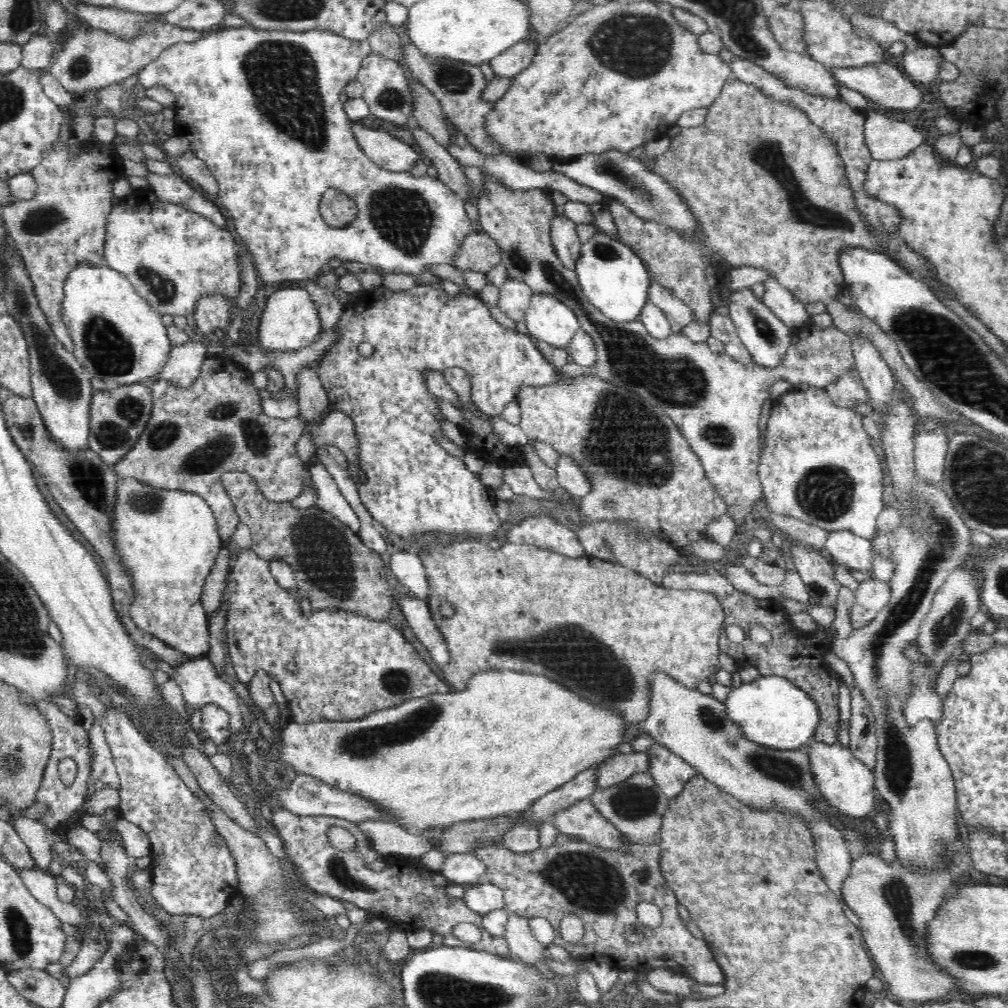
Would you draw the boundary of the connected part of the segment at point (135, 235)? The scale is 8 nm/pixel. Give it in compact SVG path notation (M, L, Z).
M133 189L129 195L116 201L107 216L106 242L104 256L107 266L126 276L135 292L158 315L186 316L197 312L201 298L212 296L212 292L224 292L236 296L240 290L240 268L236 260L236 240L228 230L222 230L209 218L187 209L184 205L172 201L161 201L153 189Z

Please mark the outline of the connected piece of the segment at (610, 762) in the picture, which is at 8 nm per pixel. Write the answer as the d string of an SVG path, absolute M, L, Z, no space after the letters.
M647 752L616 754L598 767L597 789L616 786L637 773L649 773L649 768L650 759L647 758Z

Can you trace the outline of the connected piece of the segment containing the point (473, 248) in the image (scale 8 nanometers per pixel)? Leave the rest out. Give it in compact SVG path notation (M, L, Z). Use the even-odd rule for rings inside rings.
M468 232L451 257L451 263L456 268L481 273L492 270L500 262L498 246L495 246L494 239L484 232Z

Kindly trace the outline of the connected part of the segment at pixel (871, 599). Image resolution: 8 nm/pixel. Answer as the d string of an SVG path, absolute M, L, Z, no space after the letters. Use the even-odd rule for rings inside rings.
M879 579L861 582L855 591L854 608L850 612L850 621L854 630L872 622L890 600L890 587Z

